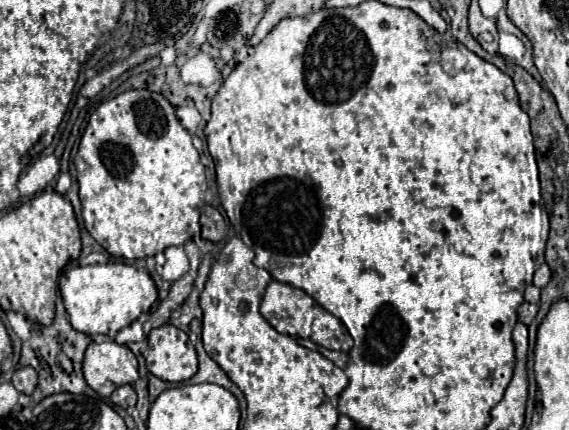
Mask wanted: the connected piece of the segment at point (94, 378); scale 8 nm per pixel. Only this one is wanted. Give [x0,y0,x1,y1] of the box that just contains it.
[84,343,138,397]

